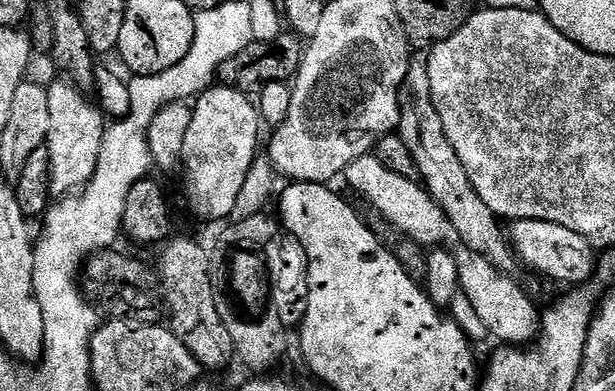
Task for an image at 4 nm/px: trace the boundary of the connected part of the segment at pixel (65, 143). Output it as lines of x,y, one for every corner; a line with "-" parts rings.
62,80
50,83
47,86
47,95
49,96
49,132
45,145
51,161
51,188
56,195
67,196
72,192
82,191
95,174
97,160
101,156
105,115
88,95
82,94
76,86

